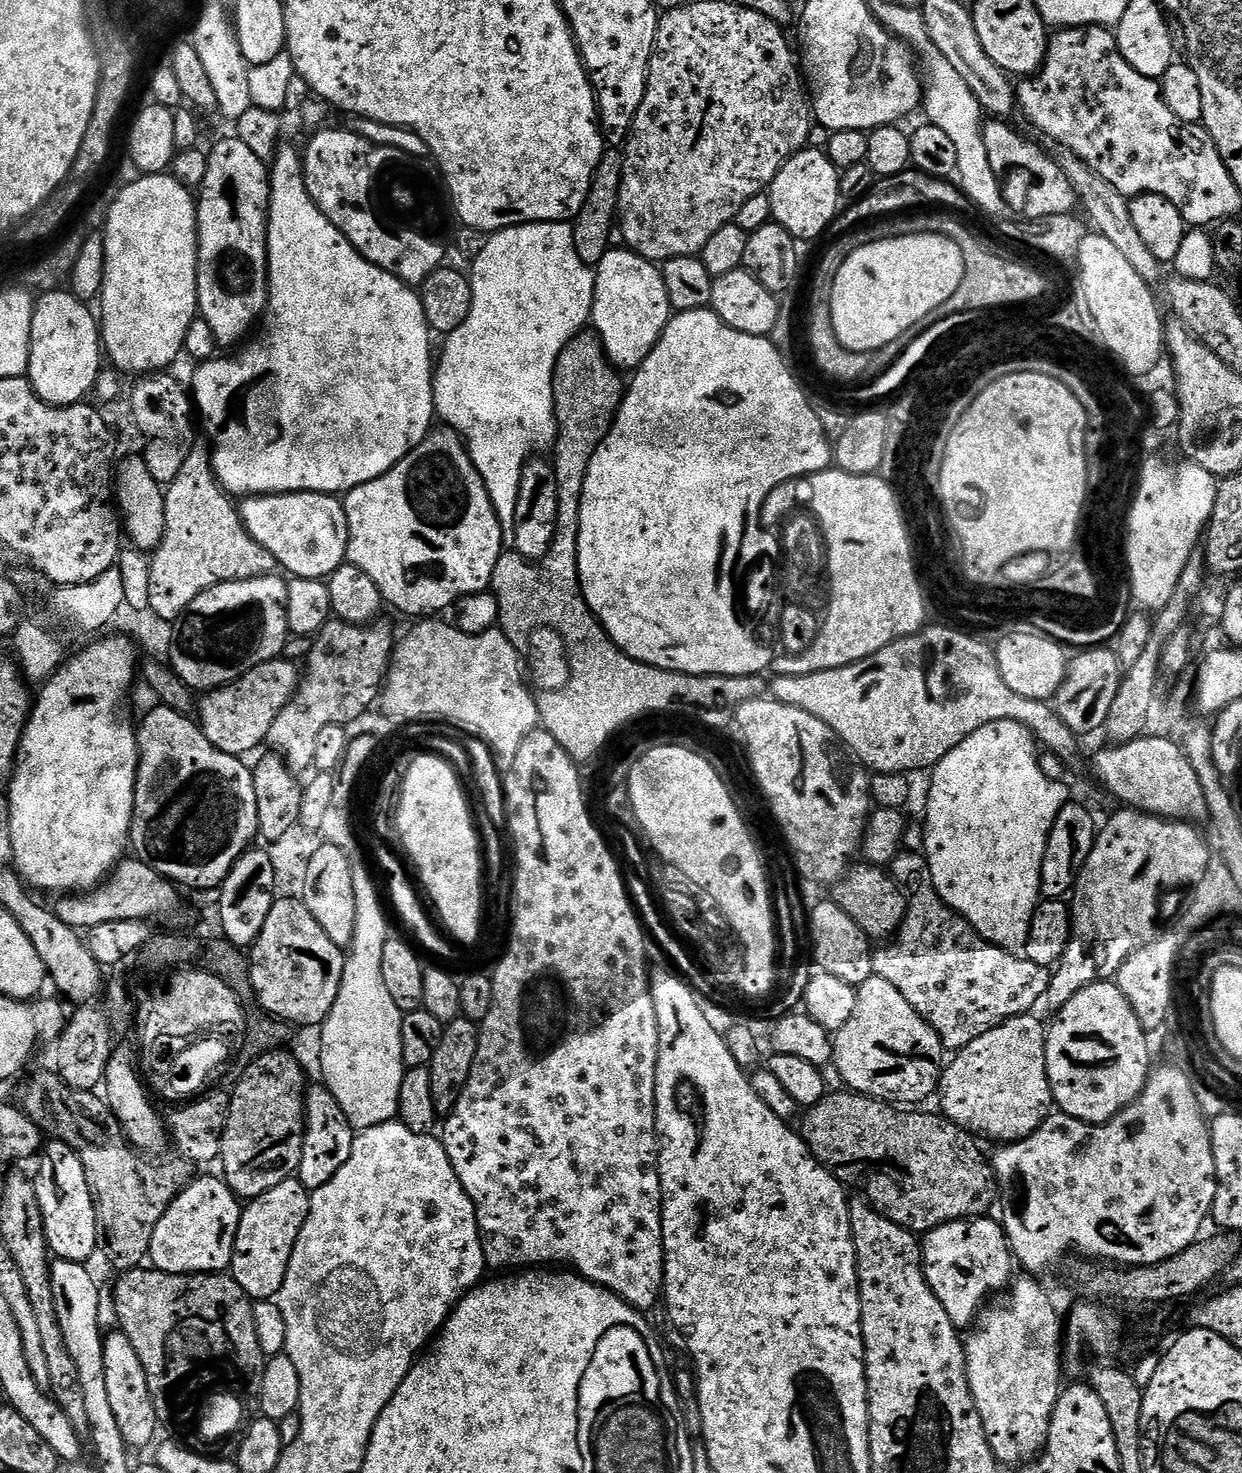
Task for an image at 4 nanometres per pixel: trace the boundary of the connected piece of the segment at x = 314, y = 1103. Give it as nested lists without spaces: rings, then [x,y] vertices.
[[[311,1085],[305,1095],[303,1154],[297,1172],[298,1179],[307,1190],[313,1192],[320,1189],[338,1174],[338,1170],[350,1156],[355,1137],[356,1132],[348,1120],[348,1115],[332,1092],[325,1085]]]

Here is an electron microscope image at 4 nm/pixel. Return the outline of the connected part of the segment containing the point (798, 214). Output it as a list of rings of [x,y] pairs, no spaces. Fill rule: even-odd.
[[[813,146],[795,152],[778,170],[772,180],[771,188],[767,189],[772,203],[772,218],[781,224],[787,232],[795,236],[797,241],[816,240],[832,224],[842,204],[840,194],[841,169],[830,162],[827,151],[820,152]]]

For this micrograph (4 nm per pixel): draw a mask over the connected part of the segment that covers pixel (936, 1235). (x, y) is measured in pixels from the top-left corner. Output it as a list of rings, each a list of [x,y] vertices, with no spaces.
[[[992,1218],[952,1220],[930,1230],[922,1240],[926,1282],[938,1302],[942,1302],[946,1314],[950,1314],[950,1322],[960,1330],[967,1329],[989,1297],[1003,1293],[1014,1279],[1014,1257],[1008,1247],[1008,1238],[997,1221],[995,1224],[988,1219]]]

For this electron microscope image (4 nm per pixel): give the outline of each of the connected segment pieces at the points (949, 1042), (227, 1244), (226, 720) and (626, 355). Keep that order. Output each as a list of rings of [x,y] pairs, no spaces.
[[[901,850],[891,862],[891,875],[904,889],[908,909],[894,939],[873,951],[872,971],[886,978],[886,982],[890,982],[890,986],[894,986],[894,990],[898,990],[898,994],[914,1006],[916,1013],[939,1034],[945,1049],[959,1050],[970,1046],[974,1038],[982,1038],[986,1030],[997,1028],[1003,1020],[1029,1015],[1035,1009],[1032,1007],[1047,997],[1052,972],[979,936],[972,923],[966,917],[959,916],[936,893],[928,861],[919,851],[916,852]]]
[[[197,1175],[170,1202],[166,1214],[154,1226],[148,1251],[151,1267],[170,1274],[227,1273],[232,1267],[241,1211],[241,1201],[219,1175]]]
[[[277,658],[250,670],[232,684],[209,691],[200,704],[200,728],[215,748],[231,756],[243,757],[244,752],[252,752],[267,741],[274,718],[278,718],[282,706],[290,702],[301,675],[301,669],[295,668],[288,658]]]
[[[613,247],[600,259],[600,263],[595,265],[596,285],[594,286],[594,306],[590,324],[600,341],[603,342],[604,350],[613,365],[620,370],[625,370],[624,368],[635,370],[660,341],[664,327],[674,315],[674,309],[666,294],[663,271],[645,256],[640,256],[627,247],[619,247]]]

